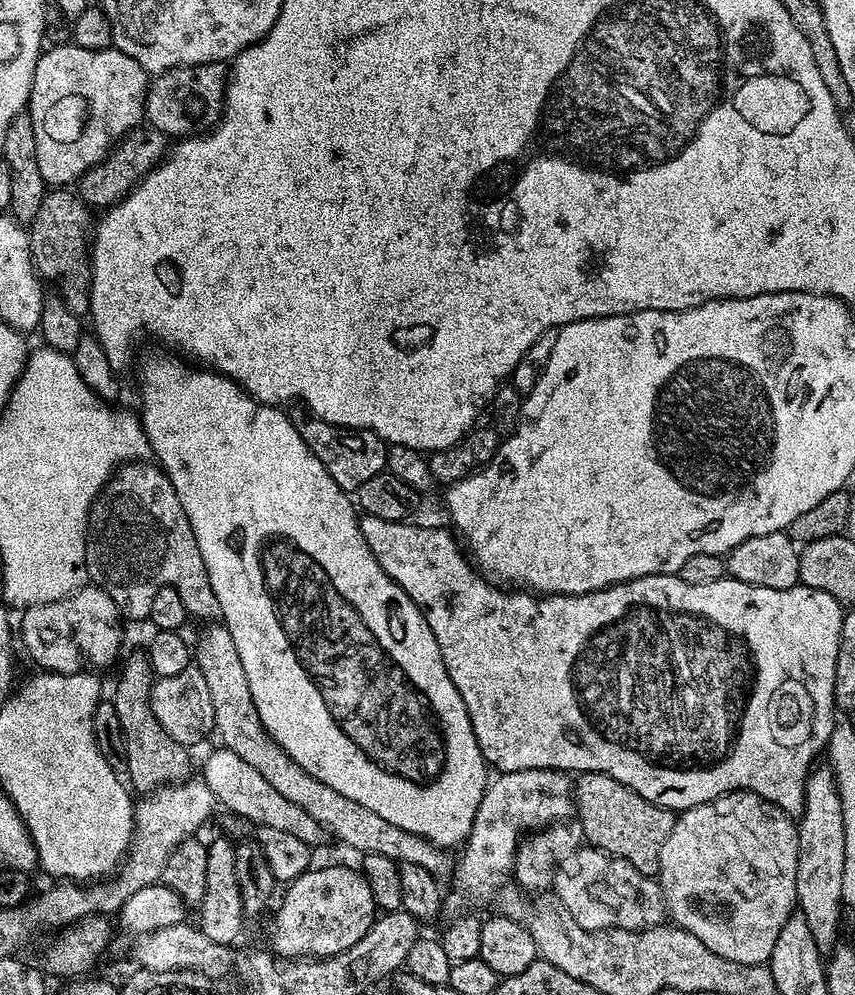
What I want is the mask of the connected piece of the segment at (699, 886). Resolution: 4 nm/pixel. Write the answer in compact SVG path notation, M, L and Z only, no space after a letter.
M728 792L724 796L719 796L716 800L711 800L705 804L699 804L693 808L687 808L685 812L677 815L674 826L662 842L662 854L660 855L660 870L658 873L658 883L660 893L664 899L664 907L671 923L677 928L686 930L698 938L698 942L705 944L714 954L722 958L730 958L730 962L746 962L747 964L768 964L772 958L774 942L778 942L778 930L792 916L797 907L796 902L796 871L798 870L798 834L796 829L797 821L791 816L787 816L778 806L766 802L758 794L753 792Z

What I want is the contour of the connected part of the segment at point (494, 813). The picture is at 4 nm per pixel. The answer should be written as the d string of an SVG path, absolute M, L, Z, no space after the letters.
M531 768L493 775L482 794L482 802L478 802L478 814L474 816L465 852L457 866L455 863L453 896L447 897L447 911L460 914L467 909L464 908L467 904L484 904L496 891L497 895L513 875L516 849L522 837L550 824L567 821L573 812L574 780L569 773L556 768Z

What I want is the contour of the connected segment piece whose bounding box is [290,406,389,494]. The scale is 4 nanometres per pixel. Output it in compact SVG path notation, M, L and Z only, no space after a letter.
M296 406L290 412L292 424L302 434L302 442L310 446L310 450L330 470L330 478L338 482L345 492L352 494L362 486L362 482L374 478L374 474L385 471L388 467L388 449L384 439L378 434L358 430L357 428L339 428L317 416L309 414L303 407Z

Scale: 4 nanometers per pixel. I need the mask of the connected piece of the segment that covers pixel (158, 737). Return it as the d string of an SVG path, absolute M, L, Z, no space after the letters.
M143 651L136 652L124 664L124 669L120 672L120 681L116 684L116 696L111 697L114 710L117 711L118 722L124 731L124 740L126 748L126 758L128 759L127 779L132 779L131 787L137 788L137 793L147 794L155 789L165 786L171 786L181 783L193 775L192 760L188 757L189 749L183 744L174 742L174 738L170 738L170 734L166 734L166 730L162 730L162 726L158 722L158 718L154 718L154 710L152 709L152 685L154 683L154 673L147 655Z

